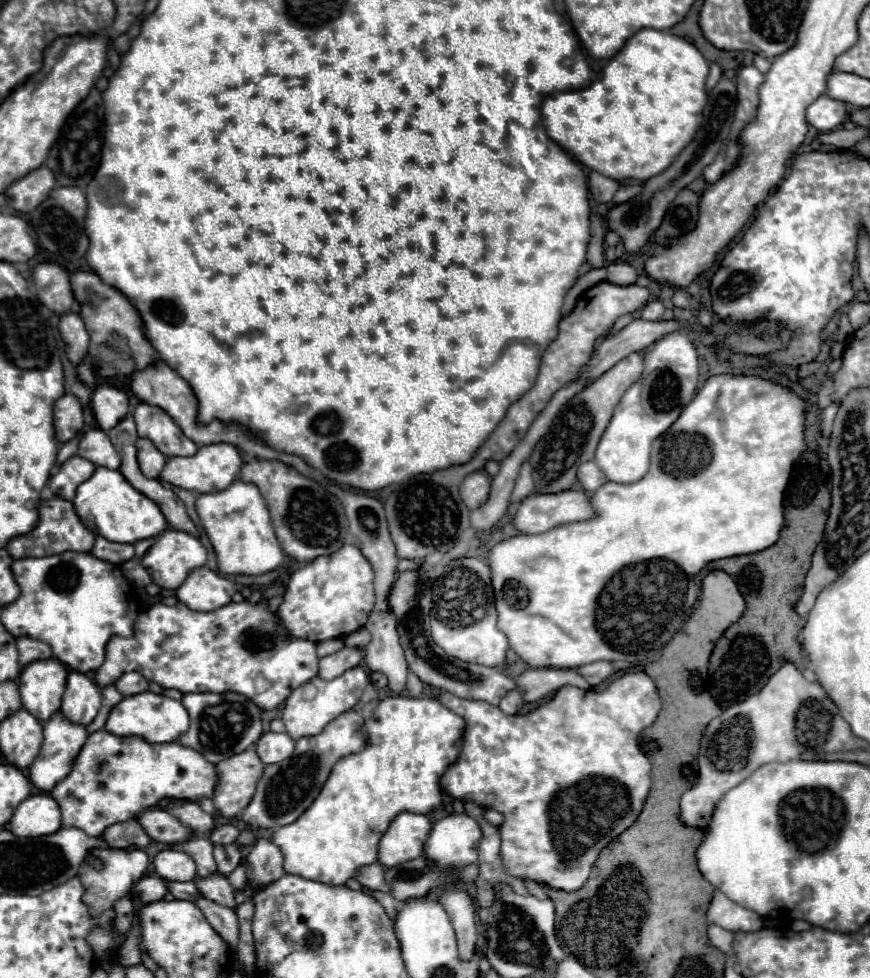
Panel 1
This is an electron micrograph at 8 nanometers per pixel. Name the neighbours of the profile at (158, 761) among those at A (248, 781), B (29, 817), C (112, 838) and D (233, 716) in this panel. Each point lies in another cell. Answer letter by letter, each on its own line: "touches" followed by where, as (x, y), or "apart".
A: touches (217, 782)
B: touches (58, 808)
C: touches (118, 823)
D: touches (197, 751)

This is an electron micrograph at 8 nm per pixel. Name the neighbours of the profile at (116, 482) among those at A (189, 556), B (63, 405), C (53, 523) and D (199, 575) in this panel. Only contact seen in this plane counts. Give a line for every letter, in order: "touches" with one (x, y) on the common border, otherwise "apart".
A: touches (161, 534)
B: apart
C: touches (81, 520)
D: apart

